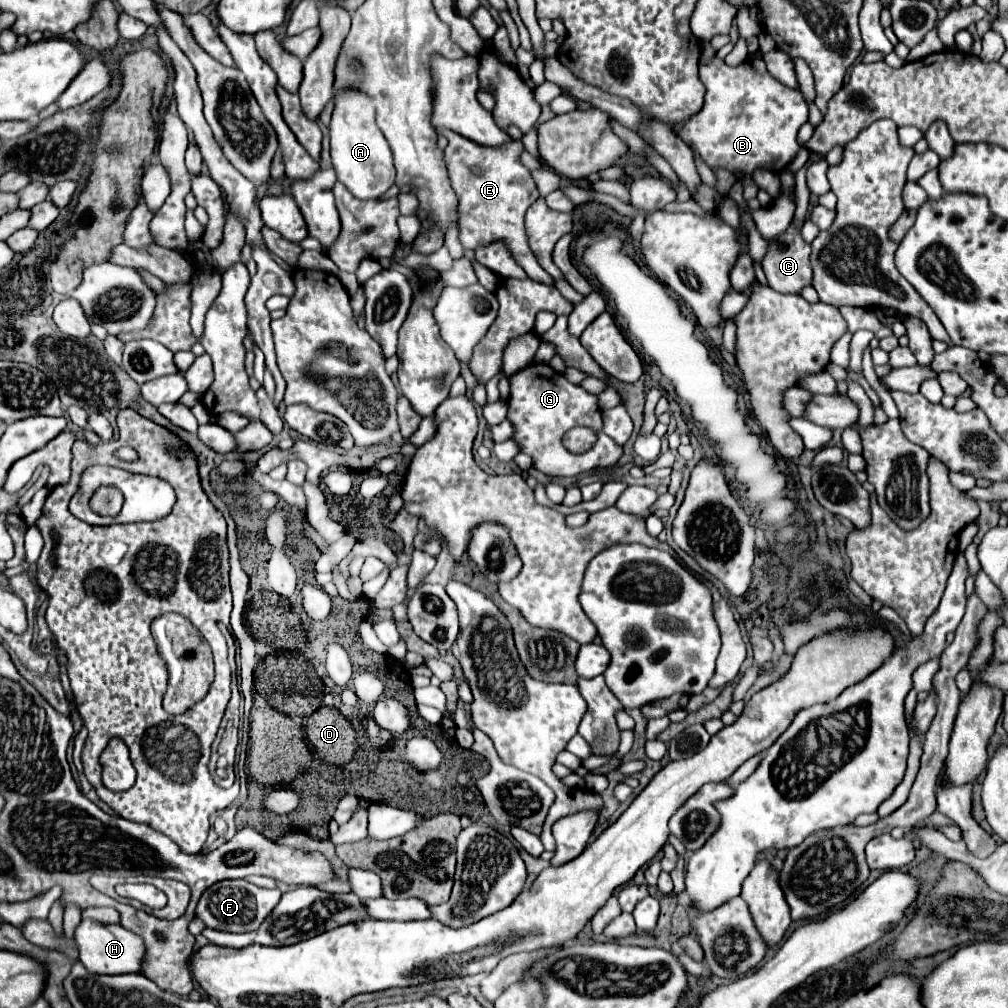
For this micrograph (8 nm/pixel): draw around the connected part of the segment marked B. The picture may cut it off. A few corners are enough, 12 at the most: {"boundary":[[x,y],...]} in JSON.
{"boundary":[[703,42],[703,108],[679,138],[711,168],[779,172],[809,120],[763,60]]}

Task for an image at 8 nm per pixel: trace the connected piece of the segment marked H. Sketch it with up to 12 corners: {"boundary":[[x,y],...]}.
{"boundary":[[81,920],[79,960],[91,974],[139,972],[143,940]]}

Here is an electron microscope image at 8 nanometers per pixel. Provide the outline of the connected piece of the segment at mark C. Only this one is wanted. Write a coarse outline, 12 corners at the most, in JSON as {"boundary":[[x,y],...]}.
{"boundary":[[795,222],[761,262],[771,288],[799,294],[811,284],[811,246]]}

